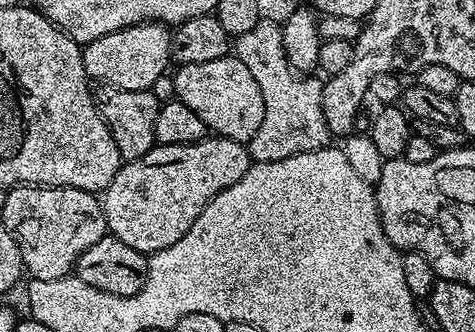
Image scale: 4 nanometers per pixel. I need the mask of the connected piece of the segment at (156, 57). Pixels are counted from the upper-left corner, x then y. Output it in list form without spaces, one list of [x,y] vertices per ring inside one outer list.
[[[157,22],[135,24],[114,34],[106,34],[106,38],[98,38],[94,42],[83,45],[84,65],[89,81],[100,86],[122,90],[150,90],[154,82],[169,71],[172,59],[171,41],[171,31]]]

